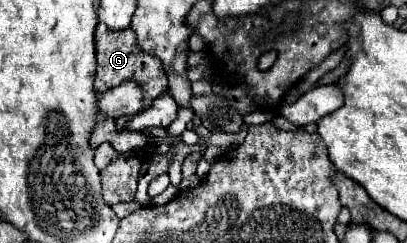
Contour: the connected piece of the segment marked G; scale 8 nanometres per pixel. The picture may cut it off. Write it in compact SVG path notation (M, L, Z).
M97 23L95 27L95 51L97 51L97 75L95 75L95 93L105 93L109 87L117 87L125 81L137 81L143 89L141 103L143 107L151 107L157 95L163 95L169 89L167 73L159 57L149 55L145 51L137 49L137 41L131 29L125 31L107 31L103 23Z

